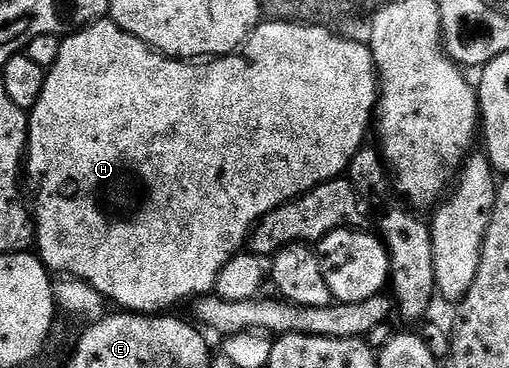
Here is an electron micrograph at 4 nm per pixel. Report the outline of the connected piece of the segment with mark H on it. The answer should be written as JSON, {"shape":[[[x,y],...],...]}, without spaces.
{"shape":[[[98,20],[89,23],[88,26],[80,27],[68,35],[62,41],[59,48],[59,60],[55,60],[55,64],[48,67],[45,83],[43,84],[43,92],[39,92],[39,100],[33,109],[28,111],[29,116],[29,144],[27,147],[27,169],[23,174],[23,182],[33,193],[33,202],[31,198],[31,217],[35,227],[35,250],[41,259],[41,263],[45,265],[45,269],[57,276],[68,276],[70,278],[78,278],[80,282],[91,284],[91,288],[95,288],[110,303],[113,302],[114,307],[120,308],[125,312],[134,314],[147,314],[150,316],[161,316],[172,306],[177,306],[180,302],[188,303],[190,300],[196,300],[205,297],[207,294],[214,293],[217,277],[221,269],[228,264],[233,257],[242,253],[243,247],[248,243],[250,234],[253,233],[253,227],[263,217],[267,216],[267,212],[271,212],[275,208],[279,208],[285,202],[290,202],[293,198],[299,198],[302,194],[306,194],[308,190],[314,190],[319,184],[330,182],[332,178],[340,178],[348,171],[351,160],[366,145],[365,133],[370,133],[371,123],[375,118],[377,109],[377,99],[379,97],[379,79],[377,77],[377,66],[373,62],[373,53],[364,41],[348,42],[345,38],[340,38],[334,31],[327,26],[301,26],[297,22],[276,22],[274,20],[265,20],[249,33],[249,39],[245,41],[244,46],[240,50],[232,54],[222,54],[212,60],[178,60],[175,58],[167,58],[164,54],[157,53],[152,50],[146,42],[139,40],[135,36],[131,36],[123,28],[116,26],[111,20]]]}

